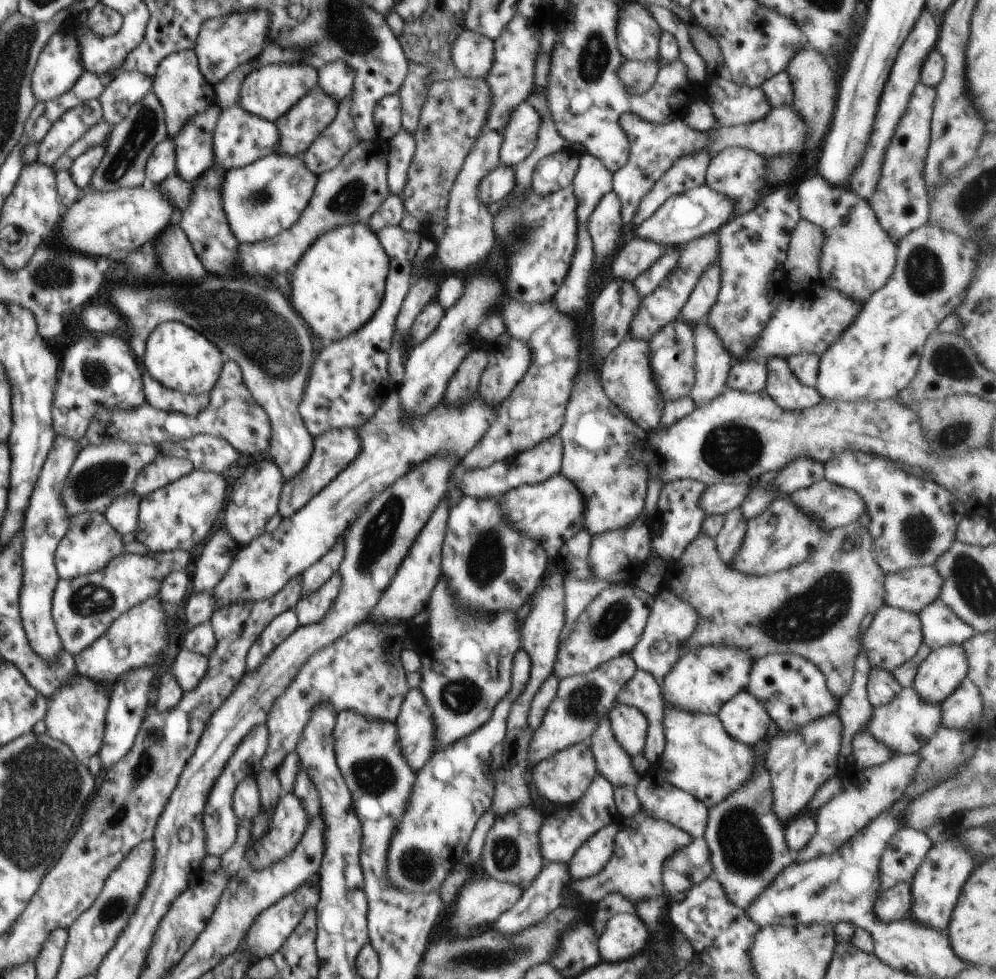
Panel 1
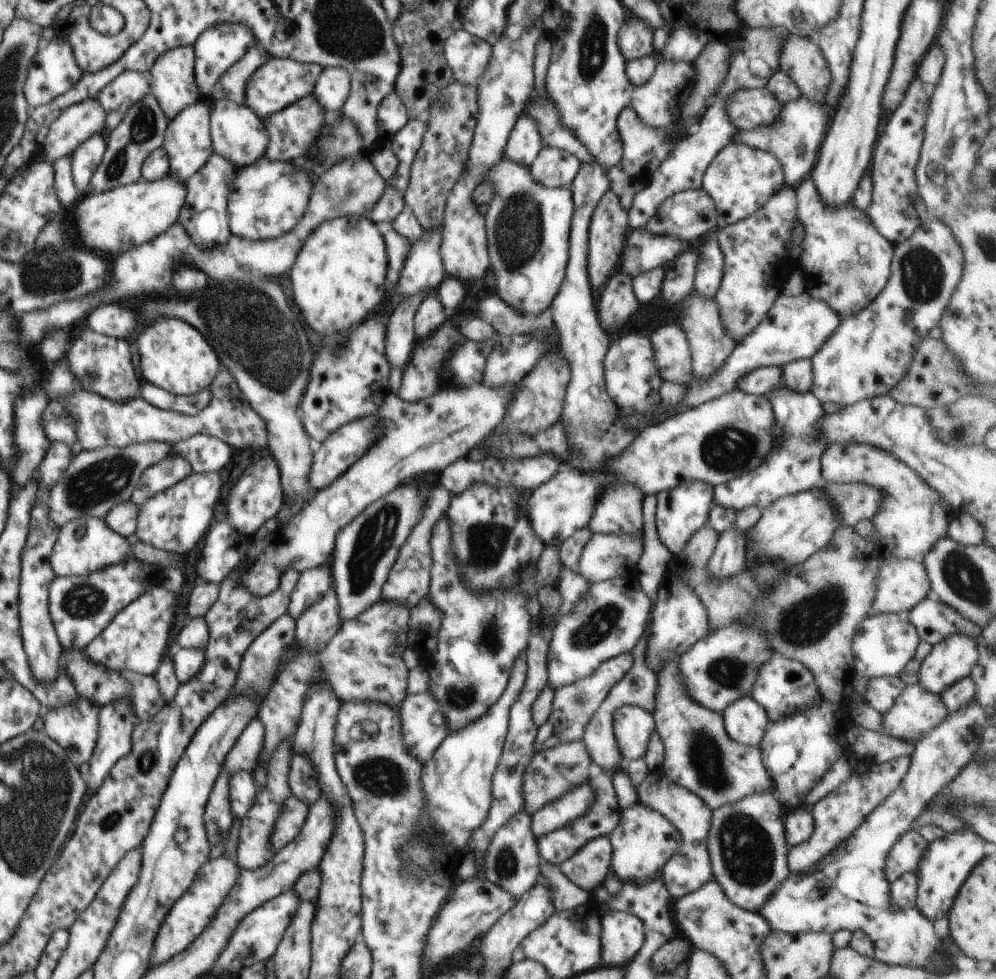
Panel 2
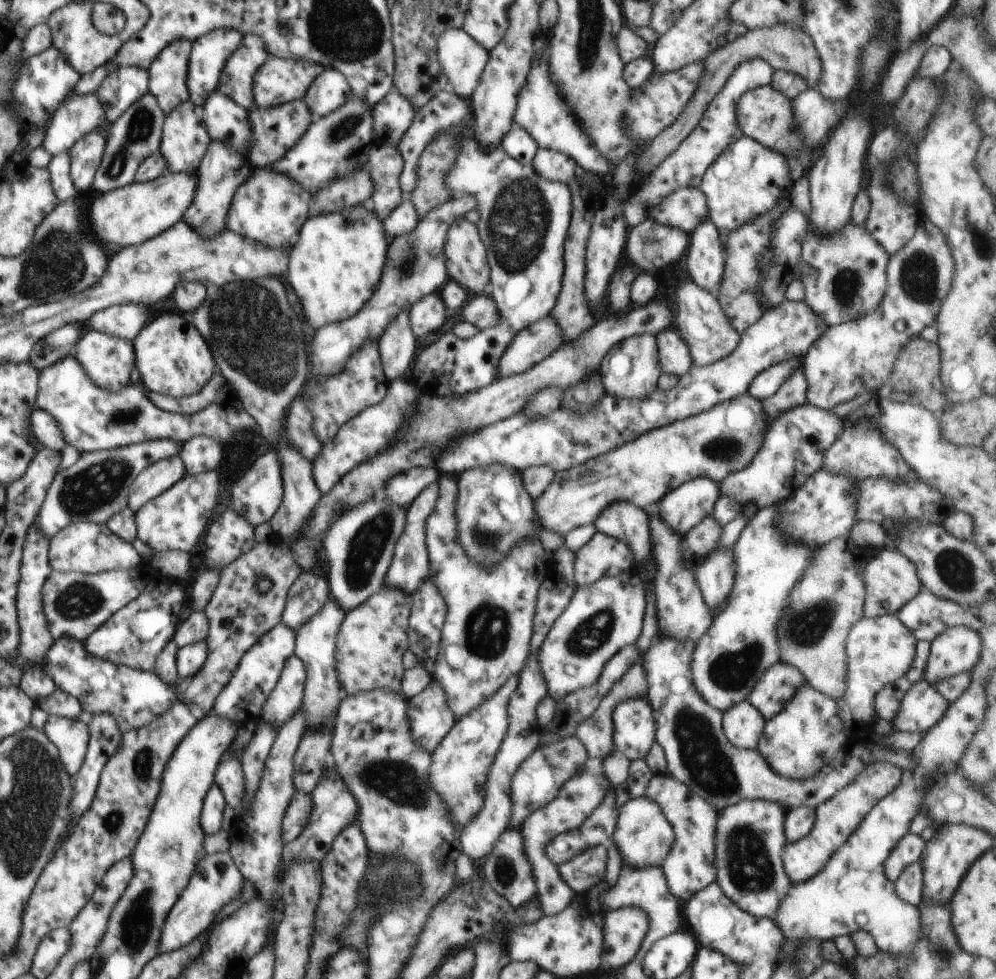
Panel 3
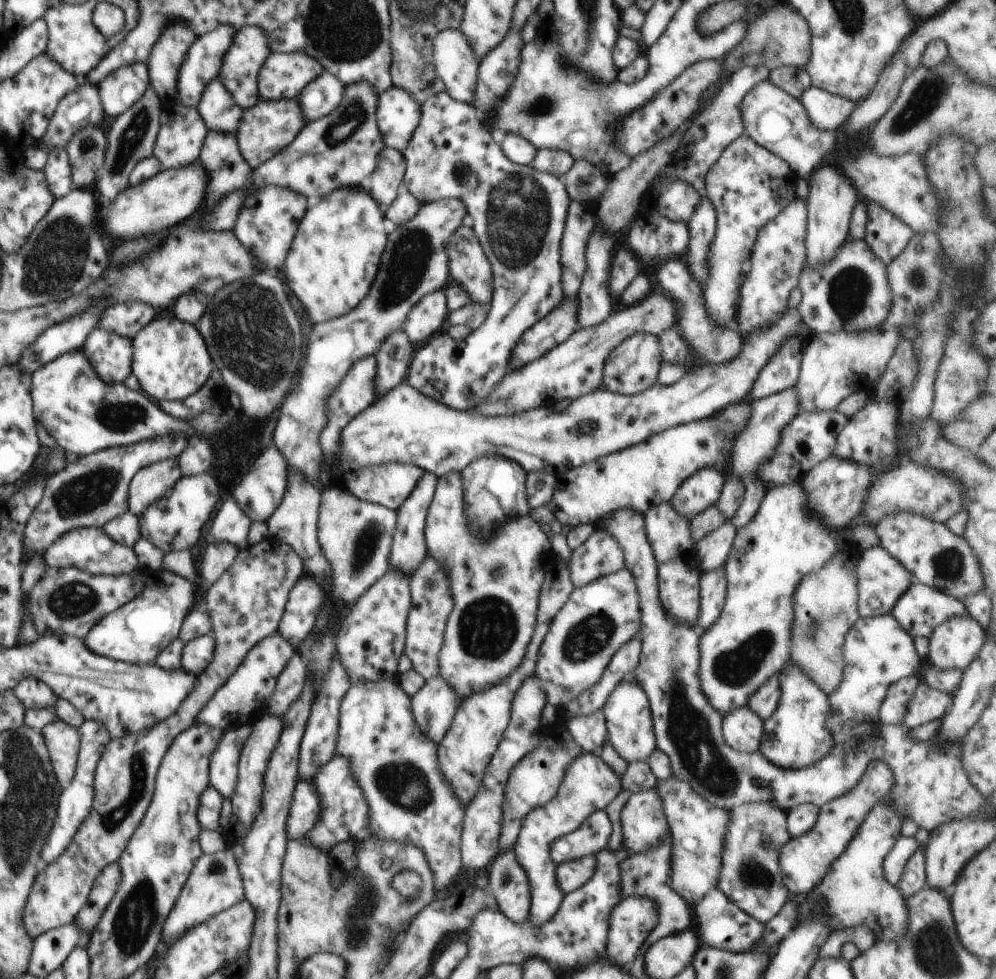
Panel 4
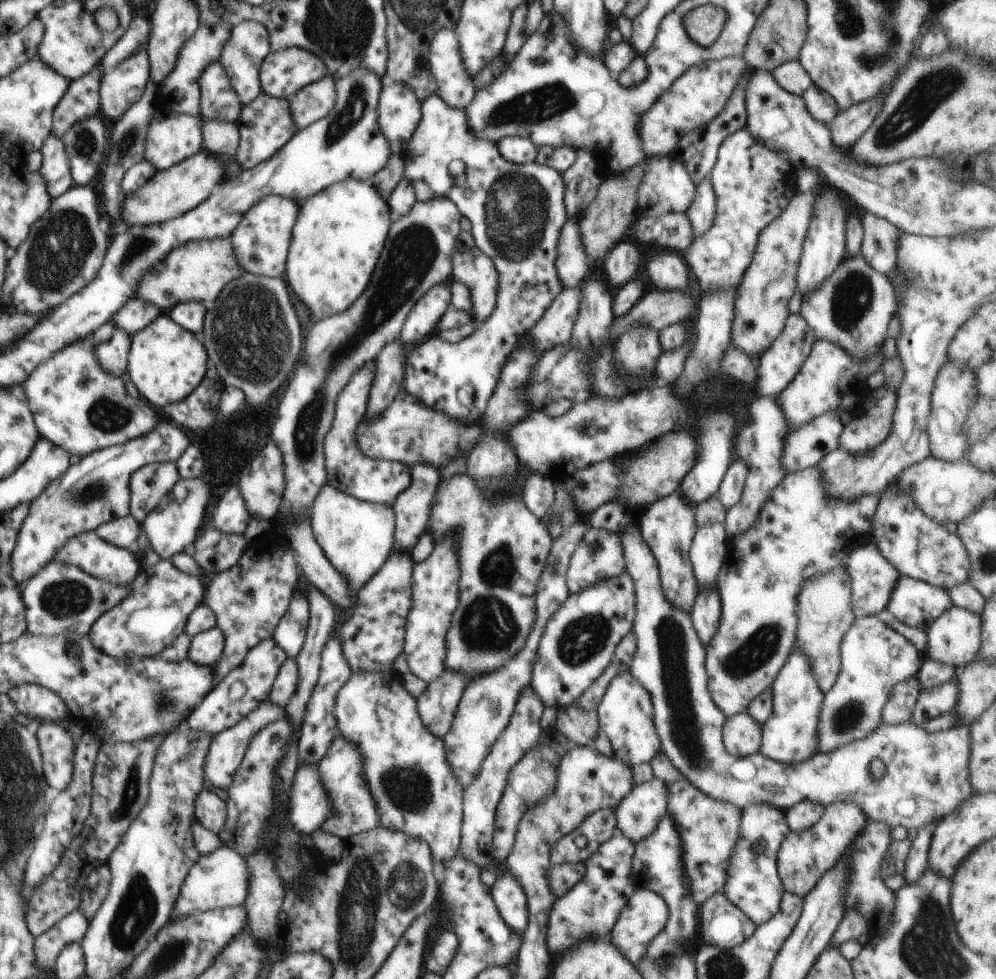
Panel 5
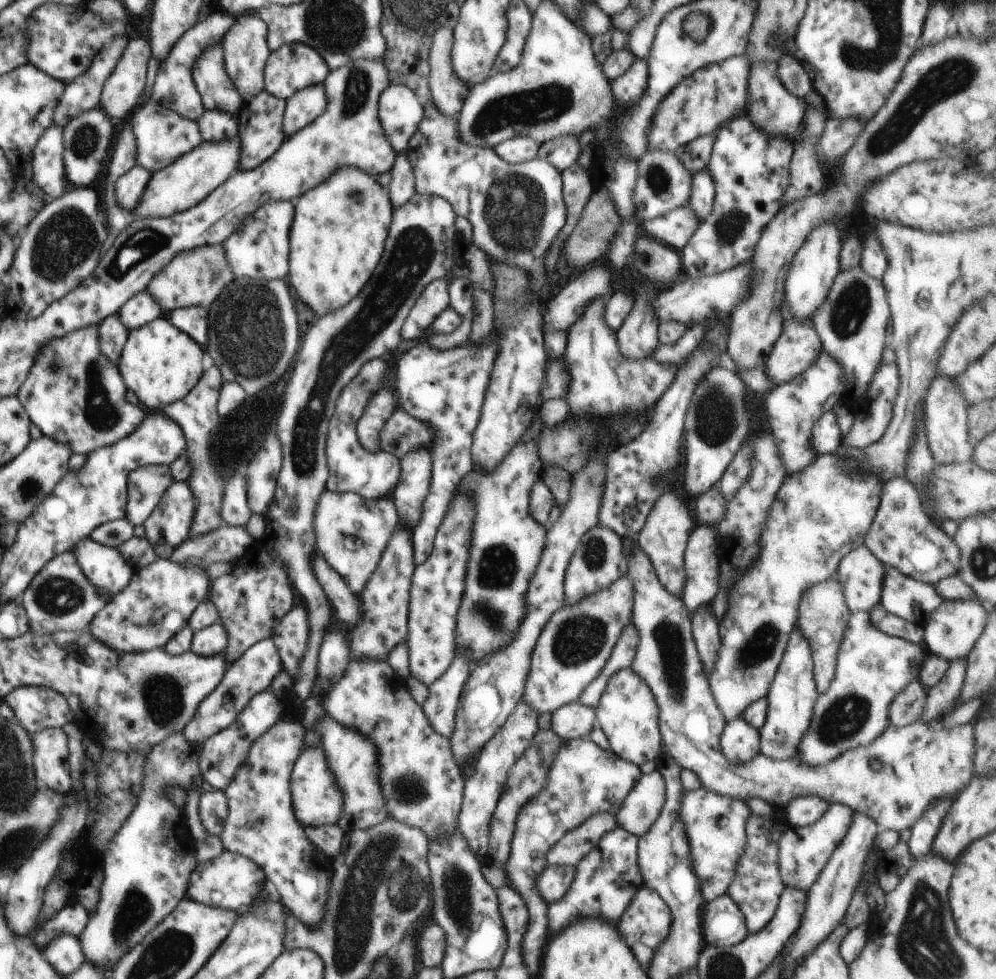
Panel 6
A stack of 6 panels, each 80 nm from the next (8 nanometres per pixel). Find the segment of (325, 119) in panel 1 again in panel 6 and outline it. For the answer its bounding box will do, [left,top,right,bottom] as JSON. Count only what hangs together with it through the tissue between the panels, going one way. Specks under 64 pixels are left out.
[237,91,287,171]

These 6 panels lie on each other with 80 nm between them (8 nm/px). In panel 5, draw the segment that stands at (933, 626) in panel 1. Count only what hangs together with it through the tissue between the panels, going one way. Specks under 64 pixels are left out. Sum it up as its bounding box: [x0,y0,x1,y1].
[886,575,954,631]

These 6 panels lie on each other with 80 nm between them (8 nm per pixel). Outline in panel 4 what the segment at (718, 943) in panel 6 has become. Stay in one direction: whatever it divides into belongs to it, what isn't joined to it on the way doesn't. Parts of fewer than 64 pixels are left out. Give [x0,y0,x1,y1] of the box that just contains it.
[692,887,766,953]

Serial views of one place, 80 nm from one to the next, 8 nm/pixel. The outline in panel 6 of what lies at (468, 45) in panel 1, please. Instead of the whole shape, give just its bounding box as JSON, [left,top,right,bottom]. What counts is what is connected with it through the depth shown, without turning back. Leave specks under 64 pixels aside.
[429,27,469,115]

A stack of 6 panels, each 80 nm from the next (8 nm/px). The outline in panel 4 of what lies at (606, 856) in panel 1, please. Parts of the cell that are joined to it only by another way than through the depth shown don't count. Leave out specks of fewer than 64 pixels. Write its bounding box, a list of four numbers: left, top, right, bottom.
[556,854,597,892]

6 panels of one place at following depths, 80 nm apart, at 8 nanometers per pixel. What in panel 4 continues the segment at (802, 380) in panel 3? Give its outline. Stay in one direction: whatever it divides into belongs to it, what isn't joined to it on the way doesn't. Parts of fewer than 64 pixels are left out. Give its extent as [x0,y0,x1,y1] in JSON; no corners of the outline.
[731,386,799,530]

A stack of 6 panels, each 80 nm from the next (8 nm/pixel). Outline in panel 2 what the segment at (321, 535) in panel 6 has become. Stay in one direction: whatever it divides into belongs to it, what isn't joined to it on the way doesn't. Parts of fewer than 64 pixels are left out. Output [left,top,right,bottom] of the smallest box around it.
[331,482,434,624]

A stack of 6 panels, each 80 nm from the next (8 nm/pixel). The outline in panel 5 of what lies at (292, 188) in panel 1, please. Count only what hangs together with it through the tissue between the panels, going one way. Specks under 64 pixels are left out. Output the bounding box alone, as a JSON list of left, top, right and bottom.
[230,195,300,277]

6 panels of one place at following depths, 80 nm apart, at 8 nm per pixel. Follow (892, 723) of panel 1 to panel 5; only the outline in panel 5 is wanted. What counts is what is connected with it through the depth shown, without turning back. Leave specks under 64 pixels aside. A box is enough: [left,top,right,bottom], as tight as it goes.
[910,678,958,726]

